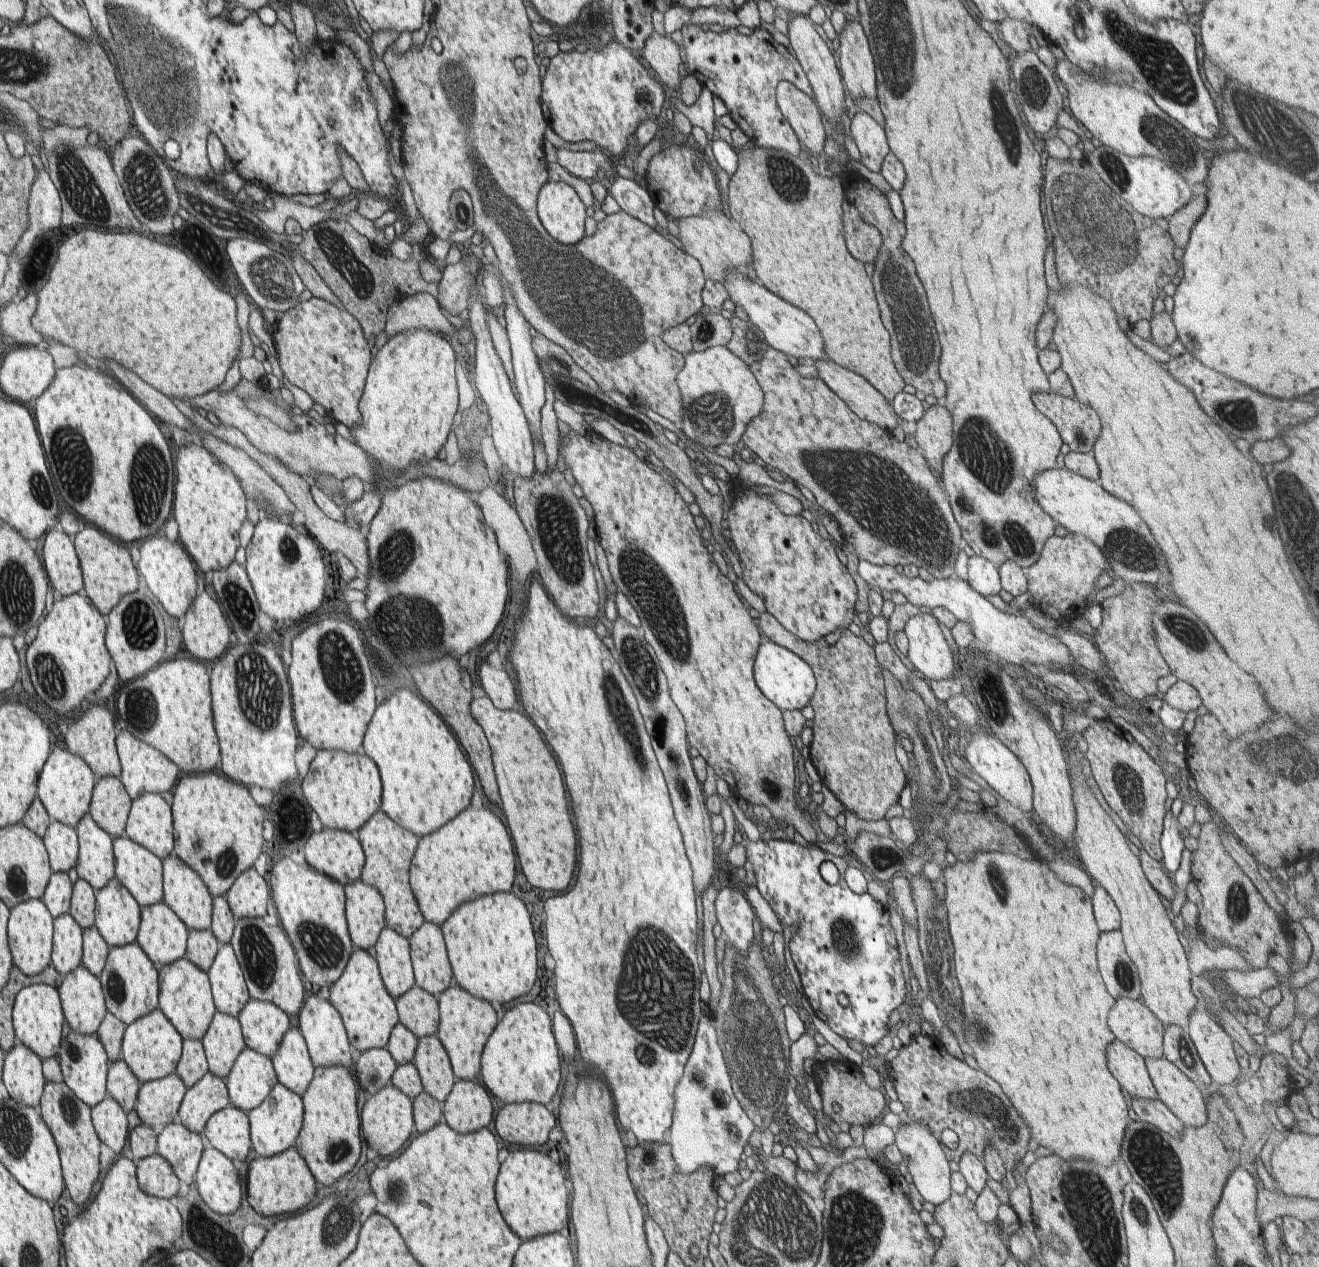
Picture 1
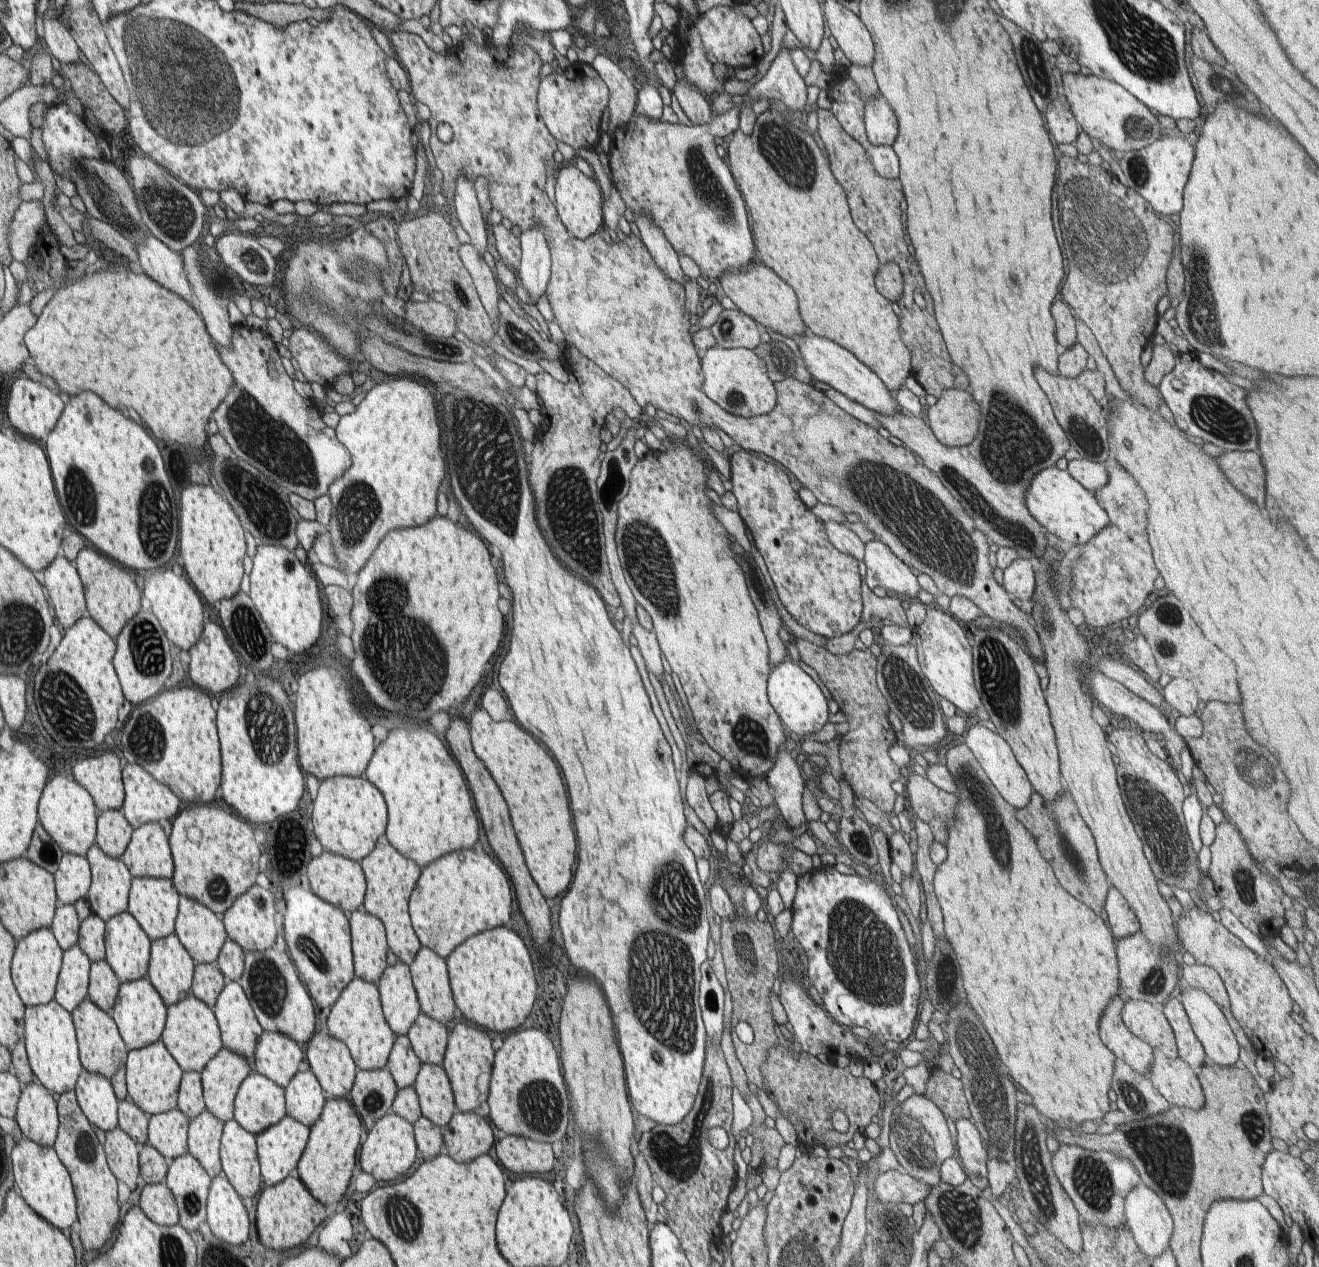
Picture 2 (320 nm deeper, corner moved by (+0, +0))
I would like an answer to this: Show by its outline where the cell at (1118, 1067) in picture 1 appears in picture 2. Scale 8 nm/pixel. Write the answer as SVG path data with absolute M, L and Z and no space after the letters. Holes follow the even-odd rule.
M1118 994L1106 1006L1099 1022L1099 1035L1102 1042L1138 1073L1148 1075L1153 1064L1154 1049L1138 1038L1124 1024L1122 1018L1125 1001Z

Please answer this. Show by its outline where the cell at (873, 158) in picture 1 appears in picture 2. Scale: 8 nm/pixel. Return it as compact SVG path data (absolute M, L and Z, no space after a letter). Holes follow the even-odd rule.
M882 94L868 97L865 102L865 131L869 141L875 145L894 144L898 134L898 120L892 106Z

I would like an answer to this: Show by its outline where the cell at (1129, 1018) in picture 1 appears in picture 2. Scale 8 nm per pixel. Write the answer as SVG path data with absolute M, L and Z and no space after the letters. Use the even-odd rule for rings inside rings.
M1130 999L1125 1001L1122 1018L1127 1028L1154 1050L1161 1050L1173 1059L1179 1056L1174 1031L1162 1006Z

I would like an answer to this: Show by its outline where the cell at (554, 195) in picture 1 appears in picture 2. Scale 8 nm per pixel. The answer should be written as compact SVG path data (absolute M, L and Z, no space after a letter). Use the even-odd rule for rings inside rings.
M574 161L563 163L556 174L555 197L557 213L561 217L563 225L568 229L568 232L576 238L583 239L591 237L594 233L598 233L598 228L604 225L602 215L602 205L604 198L600 186L595 178L588 177L582 173Z

